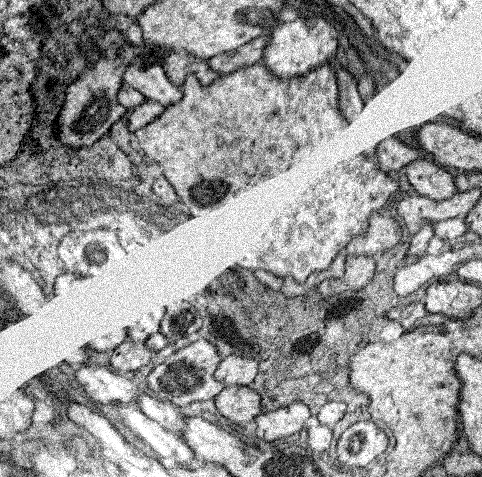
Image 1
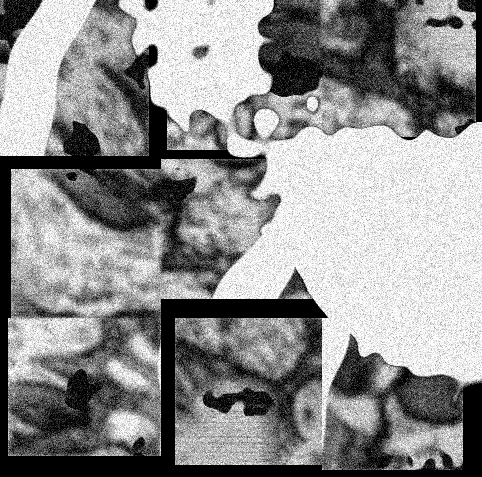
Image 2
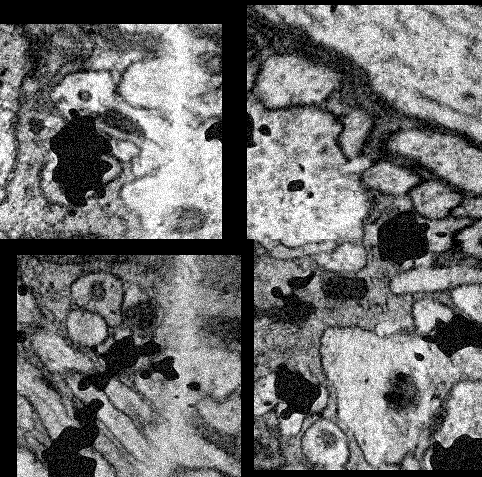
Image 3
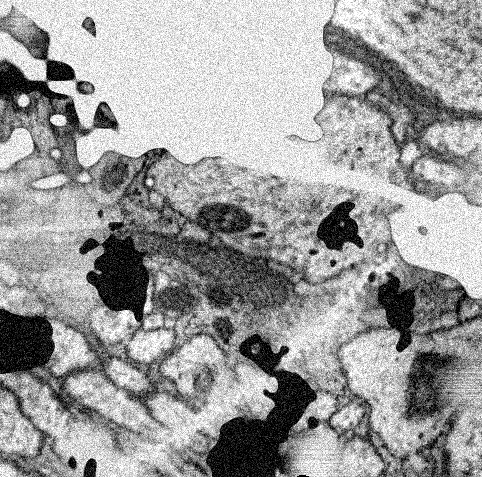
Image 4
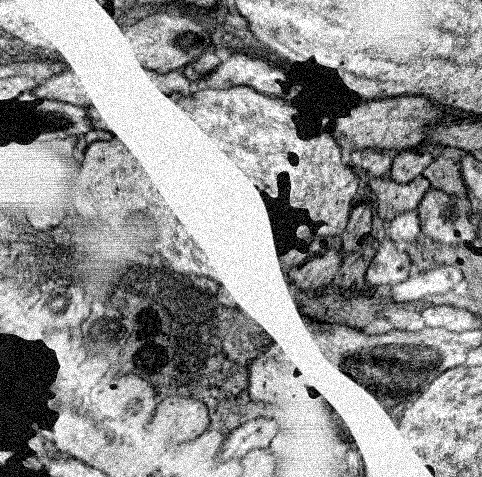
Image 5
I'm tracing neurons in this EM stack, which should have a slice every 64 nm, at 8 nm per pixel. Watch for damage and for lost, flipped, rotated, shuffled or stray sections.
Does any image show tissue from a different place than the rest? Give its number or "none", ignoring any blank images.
2

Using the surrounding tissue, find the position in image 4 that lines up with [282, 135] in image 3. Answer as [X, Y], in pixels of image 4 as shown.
[336, 130]

